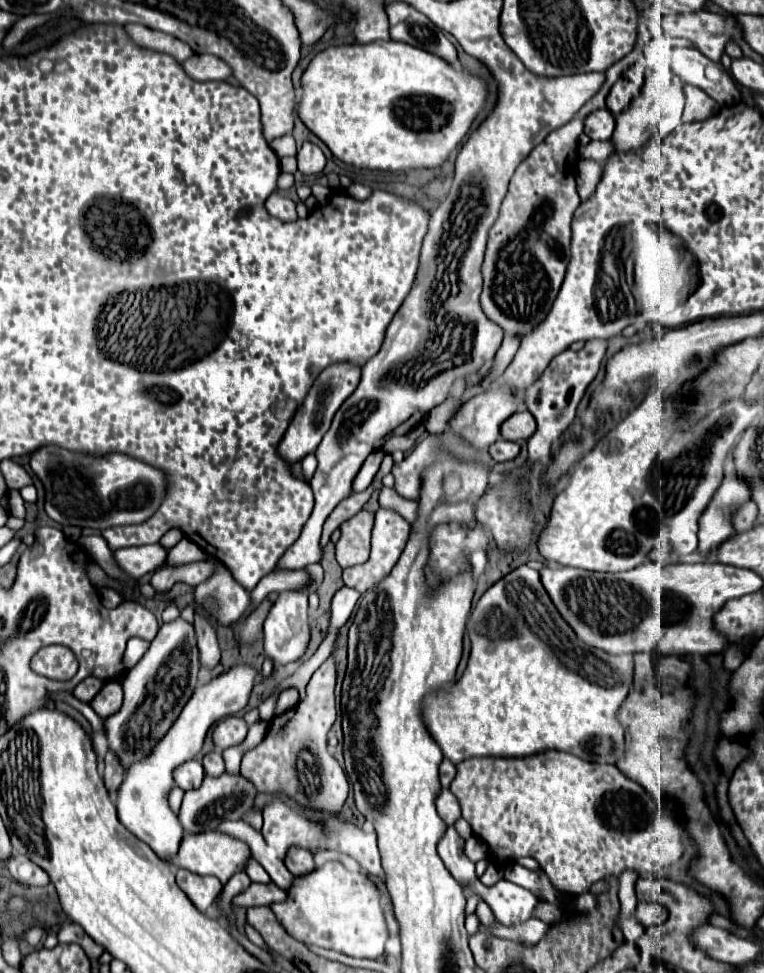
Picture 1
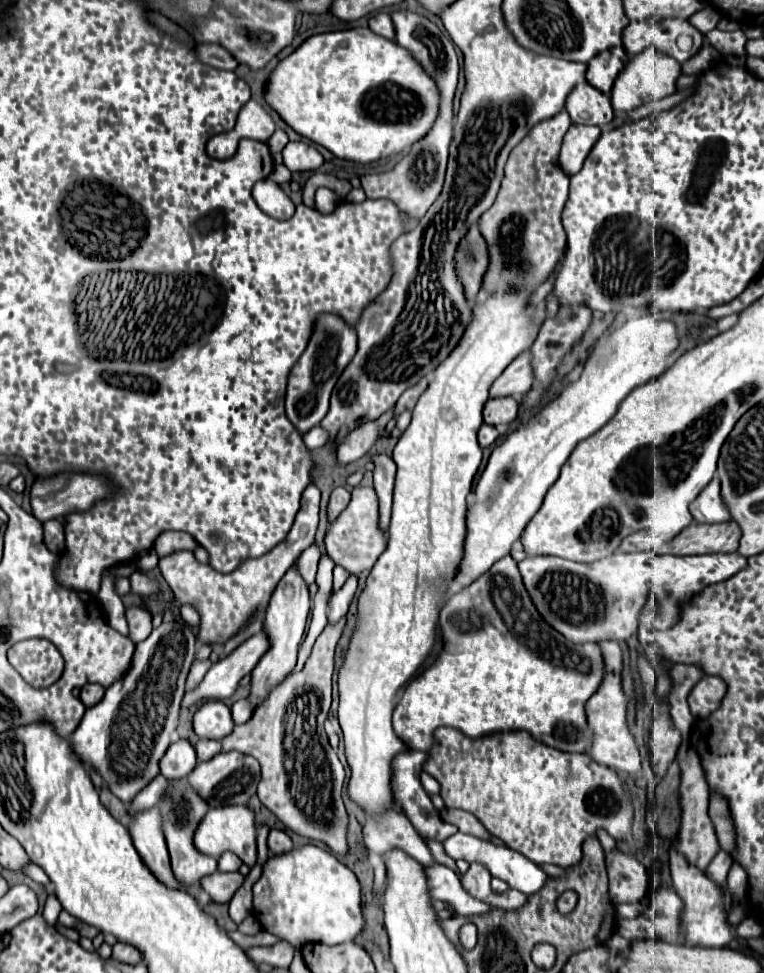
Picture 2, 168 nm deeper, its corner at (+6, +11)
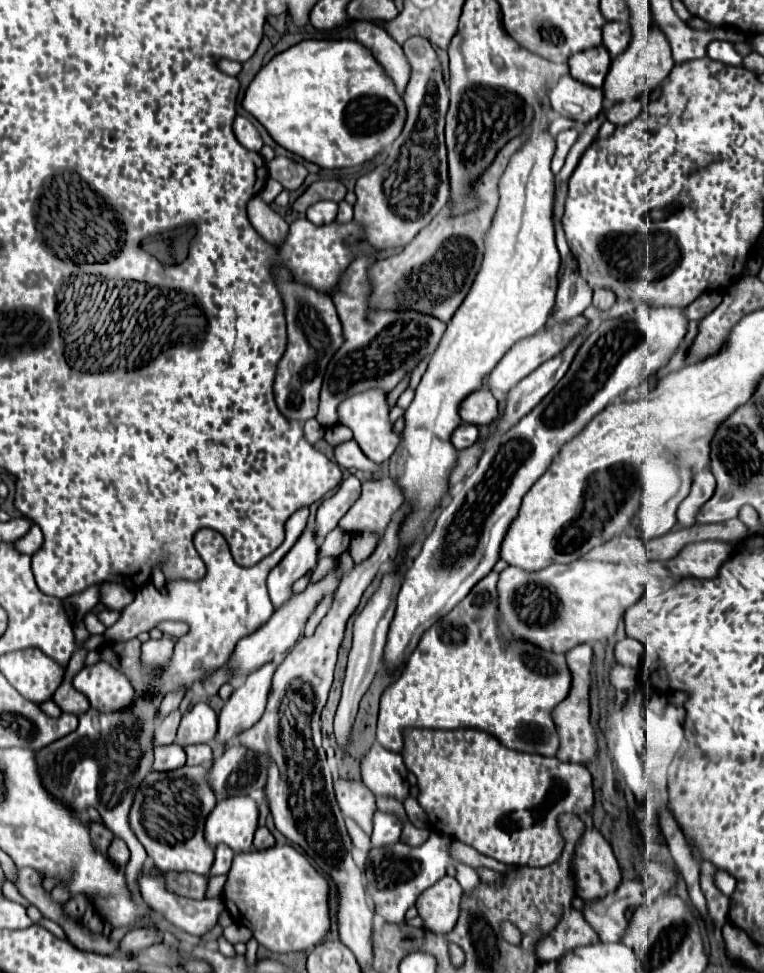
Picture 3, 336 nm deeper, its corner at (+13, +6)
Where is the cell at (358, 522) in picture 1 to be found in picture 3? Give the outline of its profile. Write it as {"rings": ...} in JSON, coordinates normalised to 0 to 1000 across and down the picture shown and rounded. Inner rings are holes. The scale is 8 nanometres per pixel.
{"rings":[[[510,491],[484,493],[474,497],[474,508],[463,520],[448,530],[445,543],[455,549],[484,547],[495,553],[510,539],[510,532],[526,520],[526,508]]]}

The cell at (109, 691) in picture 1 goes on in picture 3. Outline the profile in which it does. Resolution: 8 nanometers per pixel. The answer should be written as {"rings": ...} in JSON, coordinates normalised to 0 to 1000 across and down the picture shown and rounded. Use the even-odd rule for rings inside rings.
{"rings":[[[84,699],[79,703],[79,707],[73,709],[73,713],[71,713],[68,719],[81,728],[81,732],[92,732],[92,734],[99,734],[99,736],[110,734],[118,728],[115,717],[102,709],[97,709],[89,703],[89,699]]]}

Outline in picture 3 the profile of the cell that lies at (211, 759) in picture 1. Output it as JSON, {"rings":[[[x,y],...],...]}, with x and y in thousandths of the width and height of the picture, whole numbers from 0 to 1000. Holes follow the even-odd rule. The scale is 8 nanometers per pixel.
{"rings":[[[257,765],[257,767],[243,767],[241,769],[246,775],[246,787],[275,787],[280,781],[277,767],[275,765]]]}

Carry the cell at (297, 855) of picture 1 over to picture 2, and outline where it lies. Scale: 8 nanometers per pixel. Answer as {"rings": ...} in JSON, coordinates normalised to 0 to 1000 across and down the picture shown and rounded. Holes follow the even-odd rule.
{"rings":[[[355,852],[352,854],[349,868],[352,868],[352,875],[357,879],[368,879],[368,877],[376,877],[378,873],[384,873],[384,866],[381,866],[378,858],[373,854],[365,854],[365,852]]]}

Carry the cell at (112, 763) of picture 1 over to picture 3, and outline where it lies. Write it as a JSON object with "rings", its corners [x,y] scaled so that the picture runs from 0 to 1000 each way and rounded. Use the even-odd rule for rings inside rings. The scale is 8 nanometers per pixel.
{"rings":[[[120,845],[118,847],[118,859],[120,859],[120,863],[123,863],[123,867],[126,867],[126,872],[131,876],[139,876],[144,865],[147,865],[147,861],[149,861],[147,853],[134,845]]]}

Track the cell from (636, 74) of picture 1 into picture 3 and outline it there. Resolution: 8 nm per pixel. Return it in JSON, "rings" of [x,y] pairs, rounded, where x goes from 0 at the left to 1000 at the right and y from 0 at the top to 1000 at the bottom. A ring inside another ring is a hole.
{"rings":[[[783,47],[783,49],[772,49],[767,53],[759,53],[759,55],[751,55],[743,66],[746,66],[746,76],[770,86],[770,88],[777,88],[777,90],[788,90],[791,86],[791,80],[793,80],[793,74],[798,70],[798,55],[791,47]]]}

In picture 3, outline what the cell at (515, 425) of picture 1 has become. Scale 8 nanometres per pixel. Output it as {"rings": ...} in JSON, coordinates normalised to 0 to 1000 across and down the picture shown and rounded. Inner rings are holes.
{"rings":[[[631,399],[631,401],[615,405],[615,409],[610,409],[605,413],[602,430],[610,436],[639,438],[652,430],[652,413],[636,399]]]}

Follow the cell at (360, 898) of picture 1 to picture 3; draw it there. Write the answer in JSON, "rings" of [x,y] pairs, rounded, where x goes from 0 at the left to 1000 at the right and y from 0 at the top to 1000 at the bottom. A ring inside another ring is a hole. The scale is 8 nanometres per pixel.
{"rings":[[[372,867],[372,869],[359,869],[351,874],[332,874],[332,876],[319,876],[309,878],[304,892],[298,896],[298,906],[293,911],[293,929],[306,943],[306,948],[319,950],[338,970],[346,974],[364,978],[364,980],[380,980],[380,978],[393,978],[393,976],[406,976],[419,966],[427,964],[432,958],[432,909],[424,898],[419,898],[406,884],[385,869]]]}

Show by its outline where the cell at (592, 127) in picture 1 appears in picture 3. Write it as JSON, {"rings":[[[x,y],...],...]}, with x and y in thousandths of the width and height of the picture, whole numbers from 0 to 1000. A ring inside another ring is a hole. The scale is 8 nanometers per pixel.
{"rings":[[[736,78],[720,92],[720,109],[723,109],[723,113],[733,115],[736,119],[746,119],[743,107],[759,111],[759,115],[751,119],[751,123],[770,127],[777,121],[783,121],[783,117],[788,115],[791,97],[783,90],[772,90],[757,82],[751,82],[749,78]]]}

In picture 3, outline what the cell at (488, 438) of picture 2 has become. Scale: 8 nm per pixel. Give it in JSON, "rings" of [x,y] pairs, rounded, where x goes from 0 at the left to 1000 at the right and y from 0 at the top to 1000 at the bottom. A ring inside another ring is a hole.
{"rings":[[[605,436],[605,438],[592,446],[592,450],[594,450],[594,458],[597,458],[599,462],[607,462],[607,460],[615,460],[618,456],[626,454],[628,442],[626,442],[623,438],[618,438],[618,436]]]}

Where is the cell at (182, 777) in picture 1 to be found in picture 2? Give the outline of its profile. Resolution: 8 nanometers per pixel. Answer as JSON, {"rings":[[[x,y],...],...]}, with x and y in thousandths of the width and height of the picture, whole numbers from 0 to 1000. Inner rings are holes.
{"rings":[[[234,760],[221,766],[211,780],[211,797],[219,801],[245,799],[255,790],[255,770],[247,762]]]}

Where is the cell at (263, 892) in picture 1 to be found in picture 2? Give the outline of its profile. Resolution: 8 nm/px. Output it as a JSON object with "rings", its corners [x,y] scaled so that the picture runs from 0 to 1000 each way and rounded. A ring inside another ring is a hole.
{"rings":[[[281,895],[274,901],[266,901],[260,910],[263,910],[266,916],[271,916],[276,920],[276,924],[281,928],[300,928],[302,922],[308,920],[308,916],[315,912],[318,903],[321,901],[313,899],[313,897]]]}

